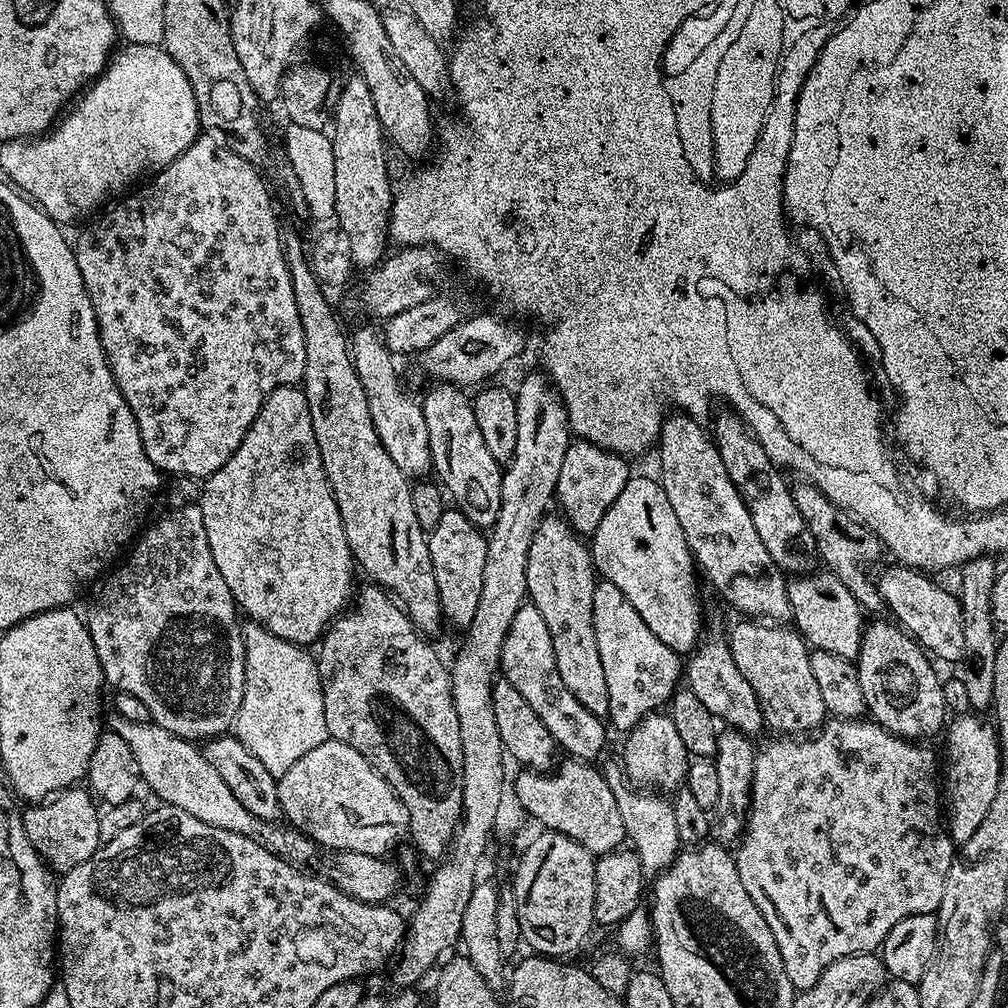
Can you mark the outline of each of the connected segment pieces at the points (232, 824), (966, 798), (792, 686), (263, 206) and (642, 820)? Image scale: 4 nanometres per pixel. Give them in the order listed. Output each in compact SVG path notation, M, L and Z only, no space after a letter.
M115 714L109 716L109 720L108 717L106 720L107 727L111 729L111 731L116 732L118 734L118 738L123 738L123 740L126 742L126 746L130 746L130 750L134 754L134 762L138 762L138 774L140 775L143 787L148 787L149 790L157 796L157 801L169 804L170 806L178 806L178 810L186 810L186 814L194 814L194 818L202 818L202 822L210 822L210 826L218 826L222 830L234 830L234 834L242 834L243 836L249 836L252 840L259 840L260 843L264 844L269 850L271 850L275 856L280 856L283 860L288 861L289 864L308 866L304 864L310 863L312 860L312 855L314 855L315 852L318 852L317 845L309 840L307 836L303 834L303 832L297 831L296 828L292 826L285 826L286 828L283 828L283 823L265 822L263 820L259 820L258 818L254 818L254 814L250 814L250 810L246 810L246 808L242 806L240 802L238 802L238 798L234 798L234 794L230 794L230 790L226 787L226 782L222 782L222 777L215 772L214 768L210 766L208 762L206 762L203 751L201 751L201 749L197 747L193 741L184 740L181 736L170 734L170 730L166 730L157 724L147 724L146 722L129 722L126 718L122 718L121 716L117 716Z
M967 714L957 715L955 718L949 719L946 724L946 736L948 732L948 769L943 769L942 776L948 779L948 788L946 784L946 827L948 835L951 836L953 845L959 846L966 843L970 838L970 834L974 834L974 830L978 830L978 826L982 826L982 818L986 818L986 810L990 810L990 802L994 800L994 794L998 790L998 782L1000 781L1000 745L996 739L996 729L991 723L988 724L984 720L979 720L979 715Z
M752 618L741 619L741 624L731 625L730 643L734 662L738 662L738 670L742 670L742 678L750 682L750 690L758 698L762 706L764 723L776 734L812 734L825 723L826 709L822 702L822 694L818 690L818 682L810 671L810 648L805 644L803 636L792 626L781 626L776 622L757 622Z
M212 134L197 136L185 152L178 154L178 158L174 158L174 162L170 162L144 182L149 184L141 183L135 190L121 195L99 214L93 215L85 223L89 224L81 230L80 237L74 240L78 270L82 274L86 294L96 315L102 350L106 354L110 370L112 372L174 372L174 432L142 433L140 437L142 446L146 450L146 458L150 458L150 462L155 468L160 469L161 473L168 475L169 472L172 476L193 476L197 482L212 476L228 461L230 454L234 454L234 450L246 436L246 430L258 416L258 410L264 404L265 398L275 388L296 386L303 381L306 364L302 318L298 318L298 302L294 302L294 288L290 286L290 272L280 242L282 224L276 221L276 212L272 209L272 196L268 193L263 178L260 177L261 169L239 156L231 146L224 145L223 148L219 142L221 143Z
M619 763L612 764L609 768L605 767L603 773L604 777L608 779L610 790L614 790L614 798L618 802L618 810L622 814L624 835L630 844L632 840L631 847L636 853L645 877L655 877L664 869L669 868L672 859L682 848L678 838L678 825L674 823L671 799L663 800L660 797L663 795L653 794L648 790L637 790L635 787L629 786Z

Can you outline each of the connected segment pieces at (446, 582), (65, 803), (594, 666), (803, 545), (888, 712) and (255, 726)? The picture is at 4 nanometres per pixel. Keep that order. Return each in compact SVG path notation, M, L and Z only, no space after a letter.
M446 510L432 532L427 533L430 562L434 566L434 582L438 582L438 598L443 619L454 627L467 630L474 622L474 610L478 610L478 597L482 594L482 569L486 567L487 535L464 515L455 510Z
M65 788L47 802L33 803L22 812L26 838L30 838L30 846L34 846L41 860L56 874L69 872L74 866L86 862L86 858L94 855L102 843L98 834L100 812L97 801L81 788Z
M545 515L541 519L540 525L534 530L526 554L527 599L536 607L538 614L542 614L542 619L546 622L546 630L550 630L550 642L554 646L554 662L558 662L558 674L562 682L566 682L566 690L570 690L570 694L574 694L574 698L586 710L590 710L590 714L604 718L610 710L610 694L606 694L606 674L602 671L602 660L598 658L592 618L594 586L598 576L594 571L589 545L572 531L567 520L559 515L556 515L557 517L552 515Z
M780 469L776 474L736 474L734 484L743 504L750 511L751 521L771 560L781 572L796 576L815 567L816 534L810 530L809 521L798 512L791 487L785 480Z
M876 620L873 624L871 621L865 627L860 652L855 659L858 682L862 682L864 707L867 715L890 734L901 736L904 740L924 742L927 741L927 736L936 736L939 732L941 735L946 724L948 708L943 698L942 676L936 673L937 665L917 640L912 639L899 624L885 620Z
M245 623L242 628L244 637L244 689L240 709L236 711L234 735L237 740L270 770L270 774L279 778L290 770L290 766L304 754L329 739L326 730L326 710L322 706L322 686L316 669L316 661L311 651L299 644L270 634L260 624Z

